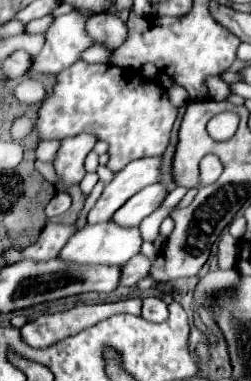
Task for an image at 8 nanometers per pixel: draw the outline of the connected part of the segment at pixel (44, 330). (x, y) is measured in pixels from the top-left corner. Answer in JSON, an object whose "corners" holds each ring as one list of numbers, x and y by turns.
{"corners":[[125,299,117,303,103,303,103,305,79,305,69,311,41,315,33,323,21,327,21,337,27,345,33,345,33,349,47,349,57,341,79,333,83,327,95,325,117,313,133,313,140,316,139,301]]}

